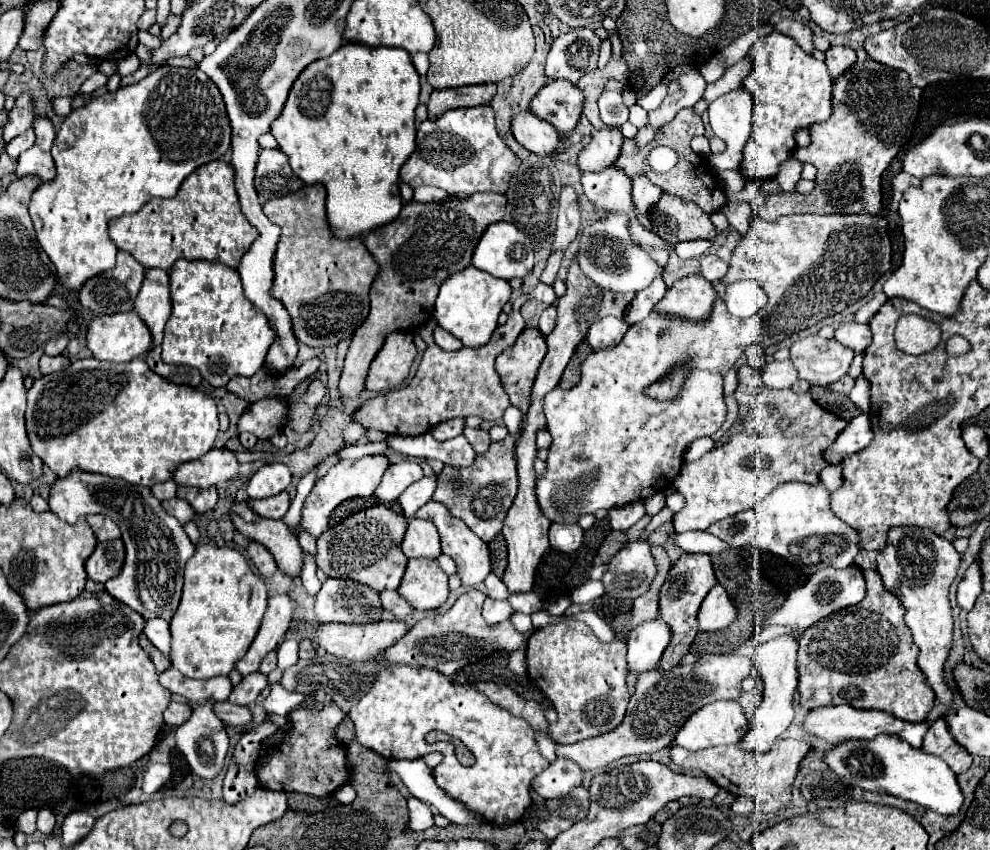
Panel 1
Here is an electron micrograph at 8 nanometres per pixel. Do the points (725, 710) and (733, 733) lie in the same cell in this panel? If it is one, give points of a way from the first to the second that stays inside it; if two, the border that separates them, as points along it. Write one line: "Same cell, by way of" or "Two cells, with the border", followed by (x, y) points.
Same cell, by way of (728, 722)

